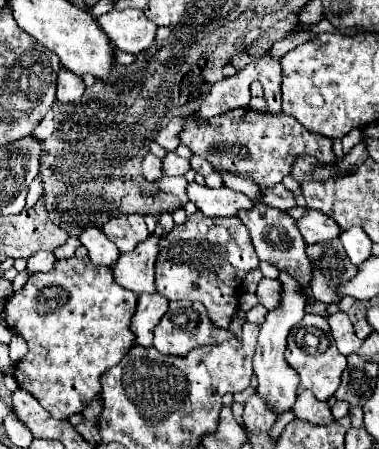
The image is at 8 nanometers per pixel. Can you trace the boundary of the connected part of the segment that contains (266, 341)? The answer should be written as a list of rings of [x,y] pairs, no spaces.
[[[280,271],[278,281],[282,283],[282,299],[280,299],[280,305],[276,309],[266,313],[266,321],[260,325],[256,353],[254,353],[254,373],[258,377],[258,393],[260,393],[260,397],[266,403],[270,403],[276,413],[282,413],[282,411],[290,411],[292,403],[296,401],[298,375],[286,363],[284,351],[286,351],[286,339],[288,339],[290,329],[294,325],[298,325],[302,321],[302,317],[304,317],[306,297],[304,297],[302,283],[296,277],[292,277],[288,271]]]

